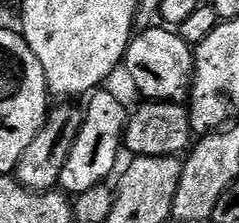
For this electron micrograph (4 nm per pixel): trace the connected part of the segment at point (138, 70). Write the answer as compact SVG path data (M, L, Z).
M152 26L138 31L130 40L123 65L132 73L136 81L138 94L146 101L161 100L165 104L185 104L189 99L189 92L193 88L193 58L195 55L194 45L188 44L181 37L180 31L169 26Z

